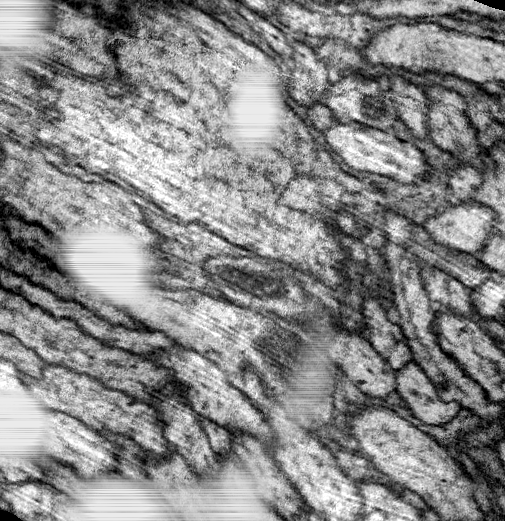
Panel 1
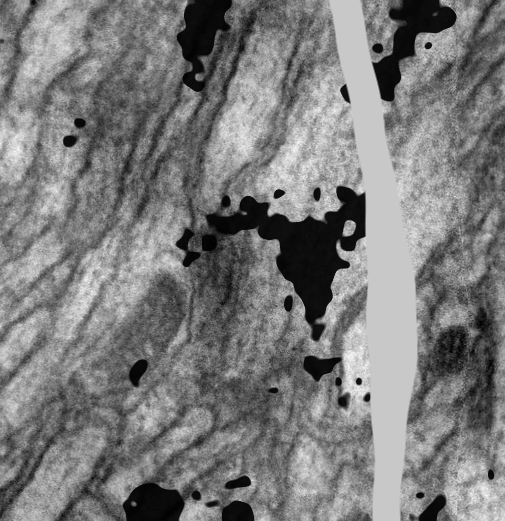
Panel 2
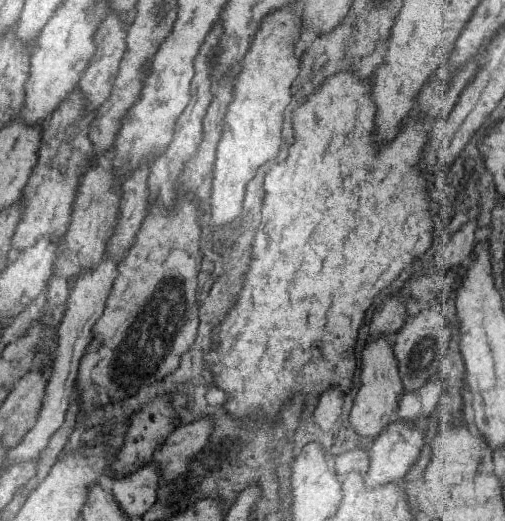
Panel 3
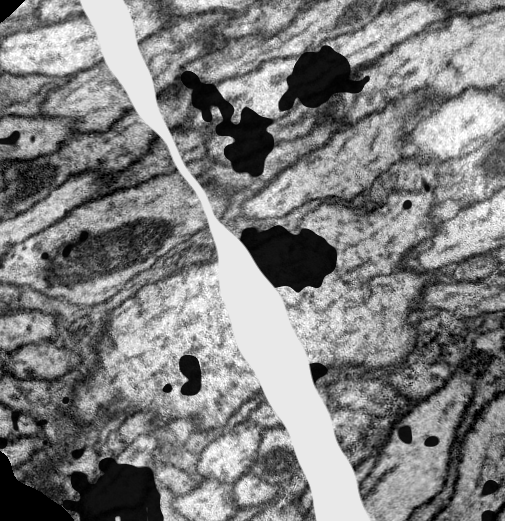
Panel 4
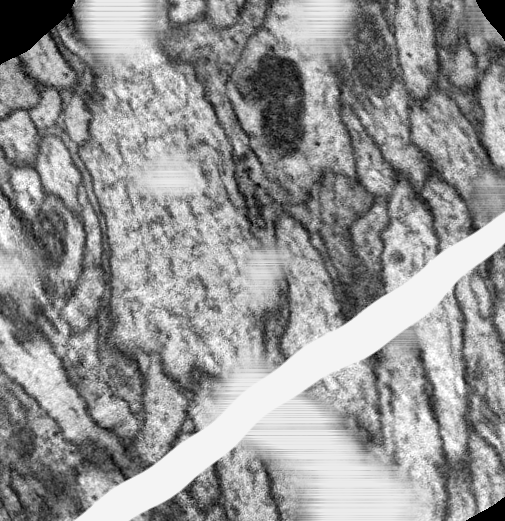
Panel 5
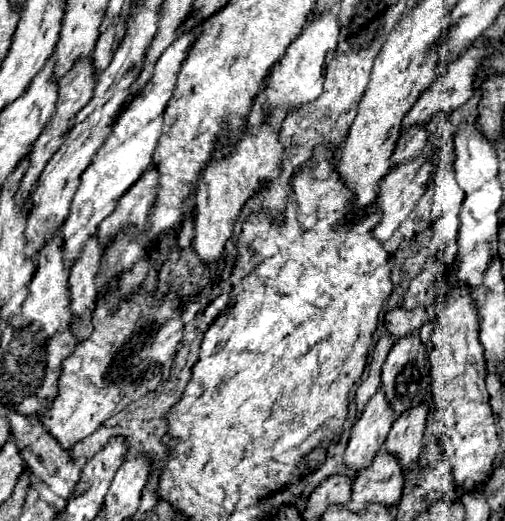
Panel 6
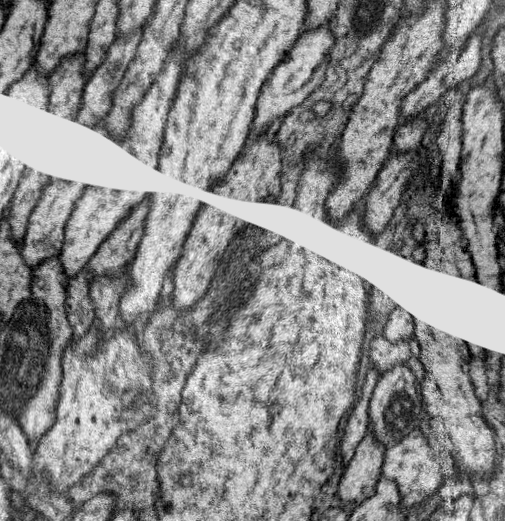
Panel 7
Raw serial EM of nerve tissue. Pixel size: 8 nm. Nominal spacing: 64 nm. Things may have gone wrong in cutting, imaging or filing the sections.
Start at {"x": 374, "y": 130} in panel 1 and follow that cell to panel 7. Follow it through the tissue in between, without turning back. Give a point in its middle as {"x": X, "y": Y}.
{"x": 363, "y": 472}

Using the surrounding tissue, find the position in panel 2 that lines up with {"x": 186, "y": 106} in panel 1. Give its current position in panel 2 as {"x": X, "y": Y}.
{"x": 400, "y": 156}

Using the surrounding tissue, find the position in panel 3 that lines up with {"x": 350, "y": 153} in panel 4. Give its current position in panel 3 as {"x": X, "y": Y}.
{"x": 246, "y": 120}

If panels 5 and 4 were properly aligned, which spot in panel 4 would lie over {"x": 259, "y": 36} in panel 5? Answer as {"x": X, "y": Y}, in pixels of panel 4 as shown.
{"x": 34, "y": 290}

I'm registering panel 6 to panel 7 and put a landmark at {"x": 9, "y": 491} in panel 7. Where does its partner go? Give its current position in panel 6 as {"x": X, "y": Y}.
{"x": 11, "y": 460}

